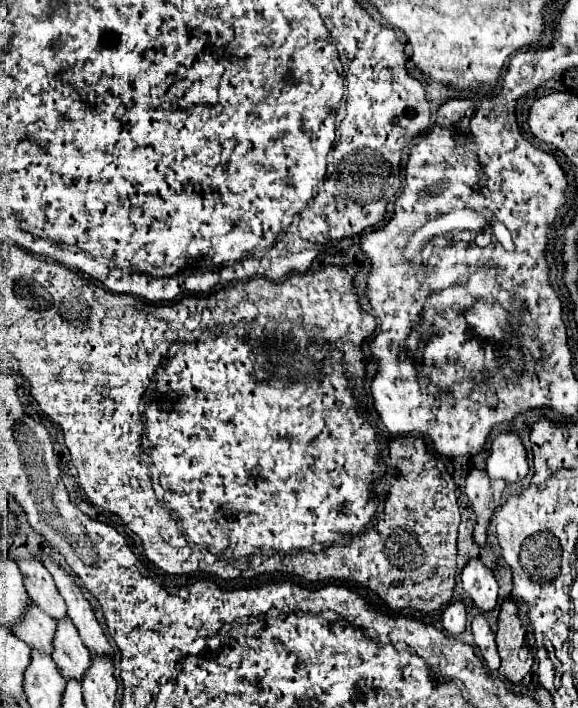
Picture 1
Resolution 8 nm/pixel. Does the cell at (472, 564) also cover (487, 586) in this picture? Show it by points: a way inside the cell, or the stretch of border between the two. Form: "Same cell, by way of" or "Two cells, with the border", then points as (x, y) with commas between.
Same cell, by way of (479, 573)

